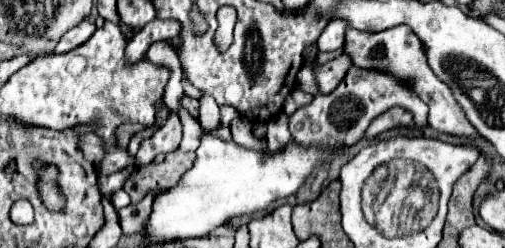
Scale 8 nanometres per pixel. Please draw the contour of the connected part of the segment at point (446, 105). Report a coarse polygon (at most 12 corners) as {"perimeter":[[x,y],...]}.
{"perimeter":[[405,24],[347,30],[353,66],[403,76],[429,104],[429,126],[483,138],[435,76]]}

